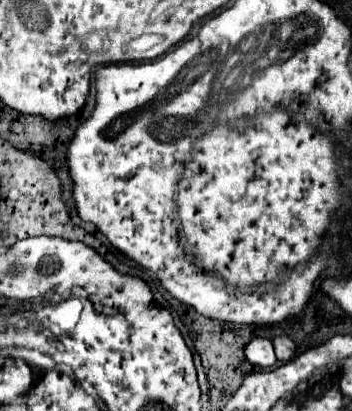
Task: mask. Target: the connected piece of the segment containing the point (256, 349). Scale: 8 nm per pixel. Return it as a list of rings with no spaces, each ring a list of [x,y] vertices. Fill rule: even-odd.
[[[253,337],[247,345],[245,345],[245,357],[249,363],[259,365],[263,369],[273,367],[277,363],[277,357],[273,353],[273,343],[265,337]]]

